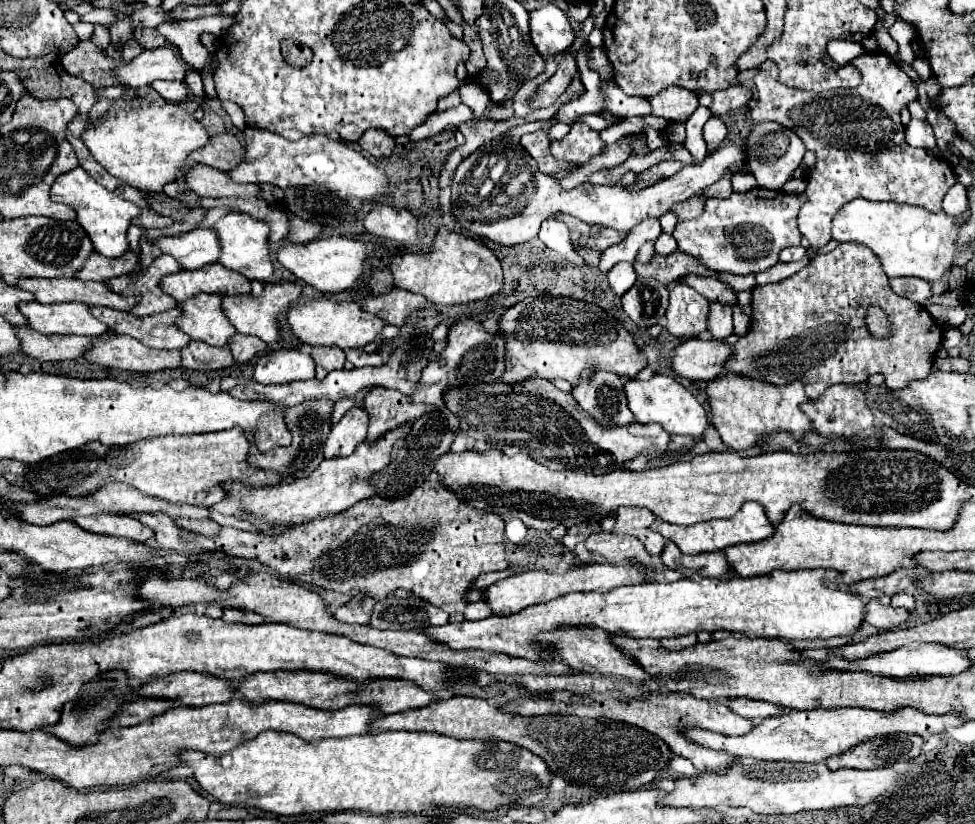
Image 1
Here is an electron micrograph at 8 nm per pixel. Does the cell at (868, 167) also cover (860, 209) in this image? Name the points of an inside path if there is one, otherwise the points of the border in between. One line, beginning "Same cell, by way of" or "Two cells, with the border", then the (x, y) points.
Two cells, with the border (833, 239), (831, 225), (834, 216), (838, 213), (838, 210), (842, 209), (842, 206), (856, 198), (919, 206), (931, 213), (941, 211)

